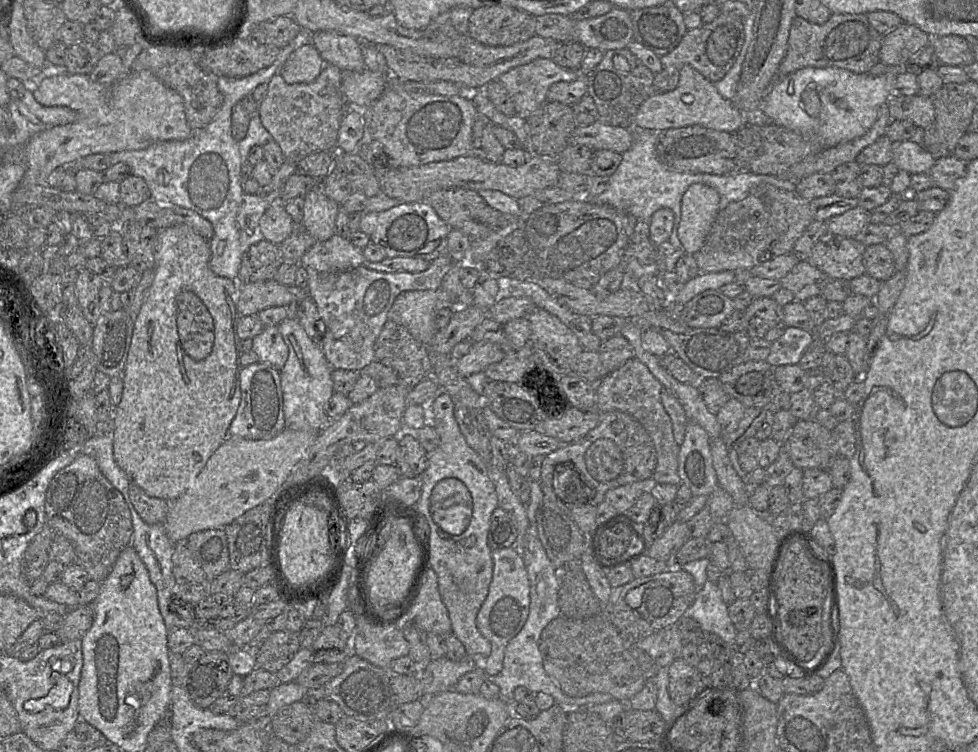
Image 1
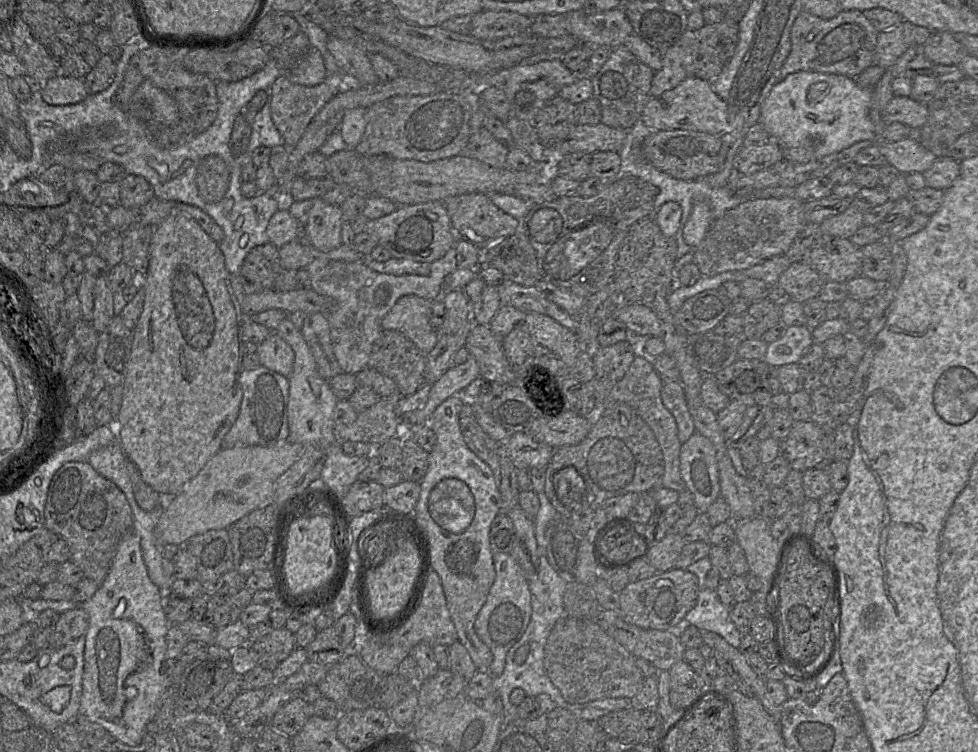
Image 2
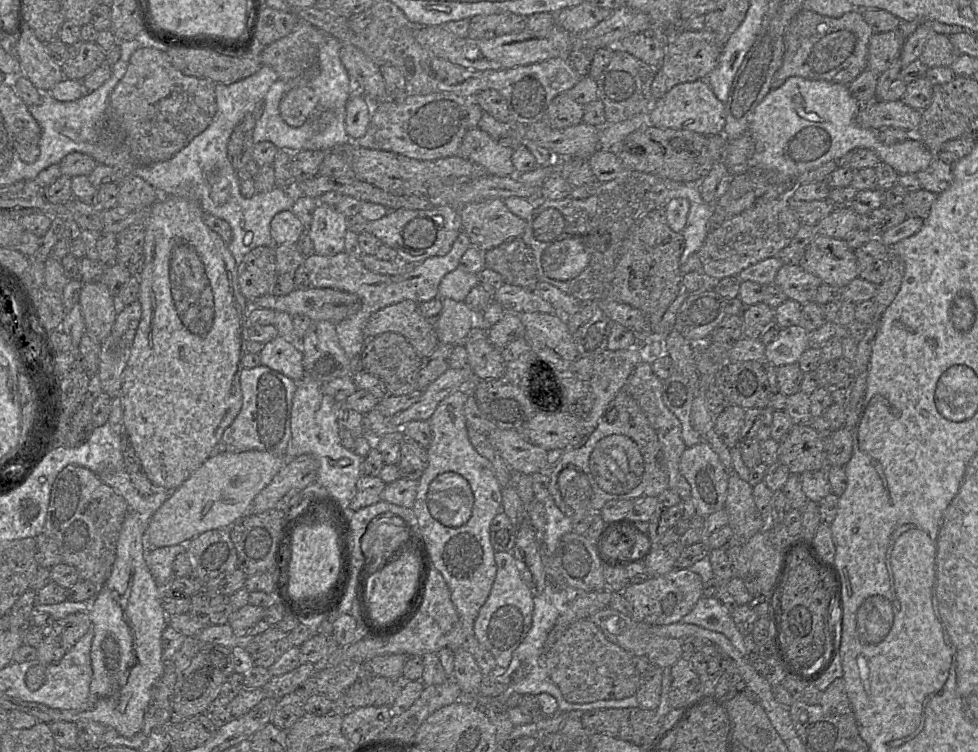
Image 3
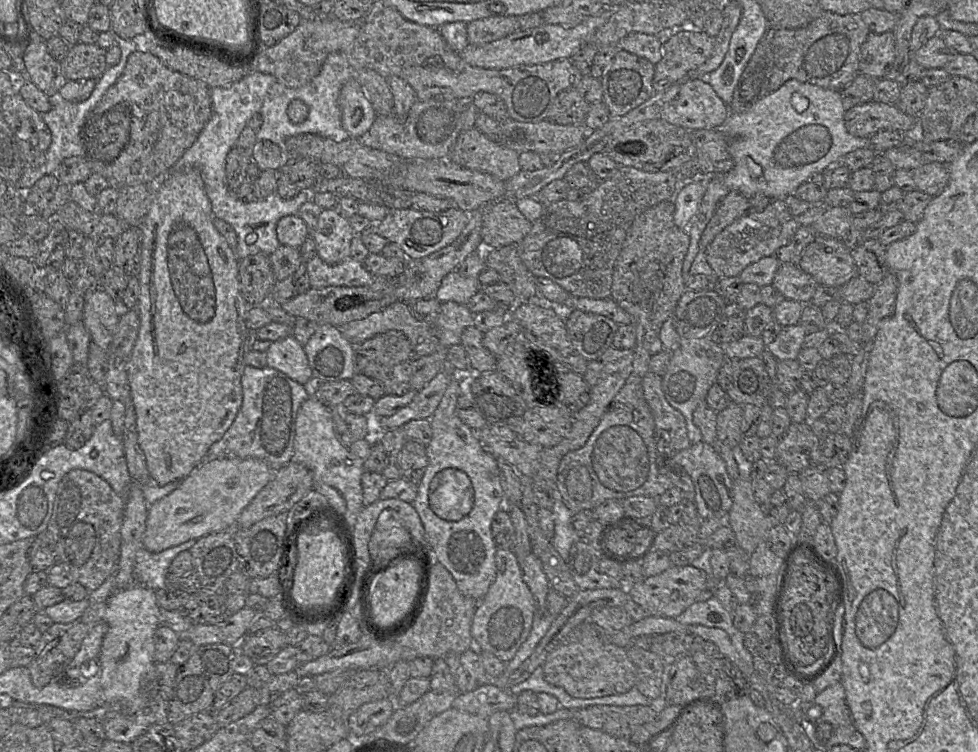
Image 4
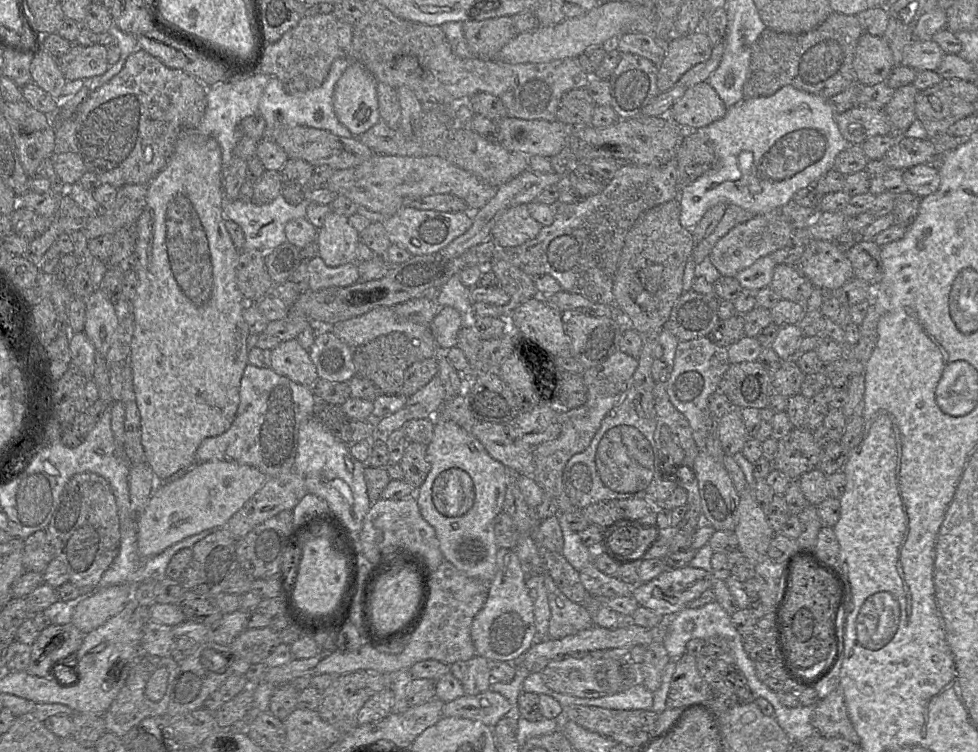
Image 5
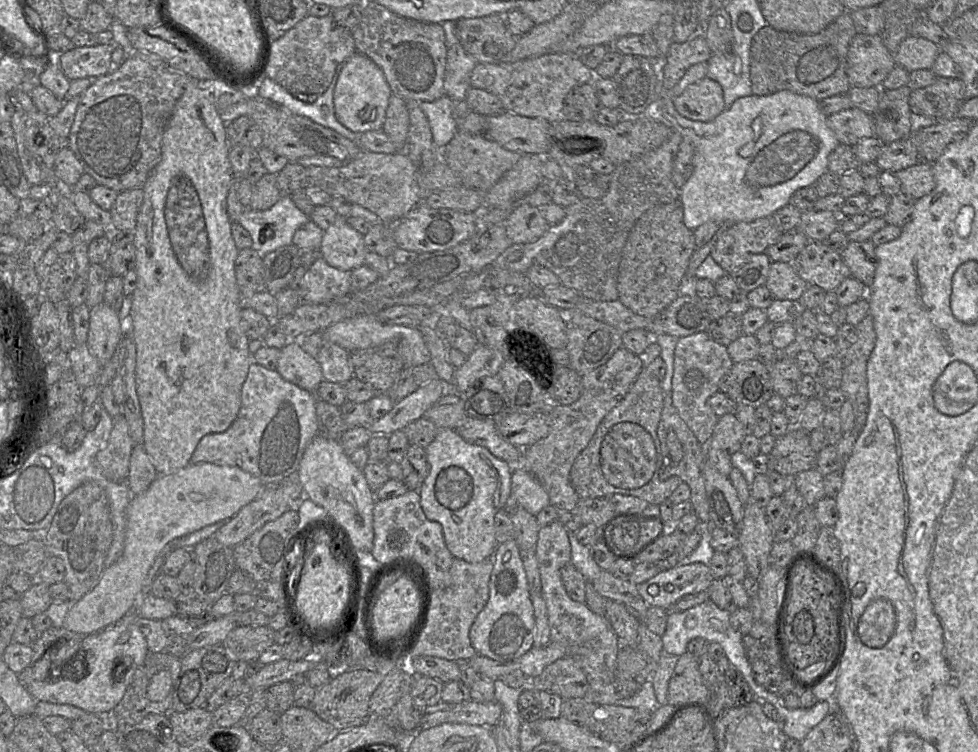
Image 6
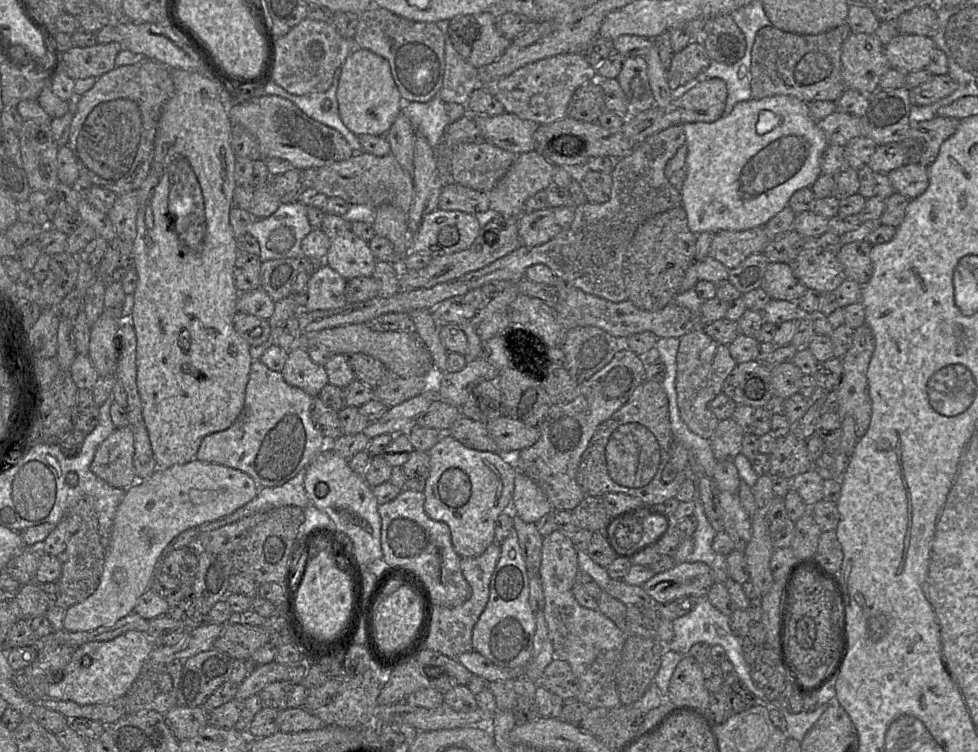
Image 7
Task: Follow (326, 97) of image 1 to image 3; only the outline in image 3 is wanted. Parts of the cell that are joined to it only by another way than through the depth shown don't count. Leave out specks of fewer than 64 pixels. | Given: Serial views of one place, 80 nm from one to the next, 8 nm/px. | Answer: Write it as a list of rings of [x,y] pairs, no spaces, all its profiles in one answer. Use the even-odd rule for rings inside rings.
[[[294,87],[280,101],[281,118],[291,127],[302,126],[318,107],[318,96],[309,87]]]

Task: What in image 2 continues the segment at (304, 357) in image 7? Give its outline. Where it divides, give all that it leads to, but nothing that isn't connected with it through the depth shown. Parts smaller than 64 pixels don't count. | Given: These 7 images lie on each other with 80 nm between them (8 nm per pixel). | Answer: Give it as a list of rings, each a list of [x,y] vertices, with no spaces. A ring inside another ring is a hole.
[[[276,332],[261,342],[256,353],[260,364],[285,377],[293,370],[295,354],[292,347]]]

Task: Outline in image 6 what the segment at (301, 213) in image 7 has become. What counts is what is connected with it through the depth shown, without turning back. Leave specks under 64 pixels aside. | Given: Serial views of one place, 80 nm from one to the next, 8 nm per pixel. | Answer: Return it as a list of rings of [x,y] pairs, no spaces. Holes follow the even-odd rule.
[[[289,195],[281,198],[267,210],[246,208],[238,223],[249,232],[252,249],[264,257],[283,246],[293,244],[294,233],[310,218],[294,204]]]

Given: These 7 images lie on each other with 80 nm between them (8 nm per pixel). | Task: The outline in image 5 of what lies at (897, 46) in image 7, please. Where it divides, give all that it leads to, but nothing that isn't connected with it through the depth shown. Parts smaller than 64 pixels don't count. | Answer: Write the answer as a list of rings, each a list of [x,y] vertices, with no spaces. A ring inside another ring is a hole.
[[[913,39],[903,50],[902,62],[915,71],[936,71],[941,64],[945,52],[932,39]]]

